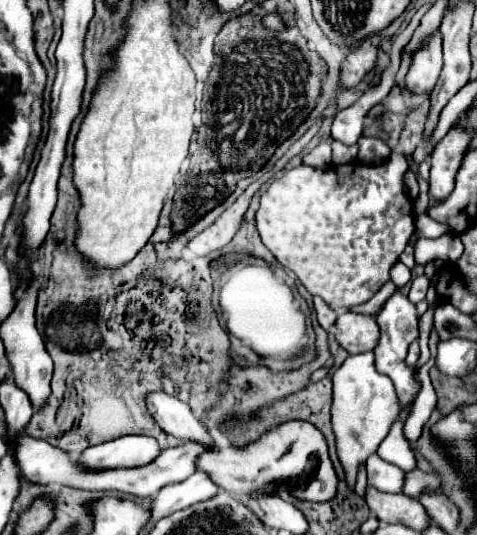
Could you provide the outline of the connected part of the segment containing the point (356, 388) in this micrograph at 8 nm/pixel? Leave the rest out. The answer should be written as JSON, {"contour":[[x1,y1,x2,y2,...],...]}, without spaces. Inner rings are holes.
{"contour":[[361,353,349,355,343,365,333,373,333,431,337,437,337,455,345,467,347,485,355,487,355,475,359,463,377,451,387,437,391,425,399,417,399,399,391,379,375,369,375,355]]}

